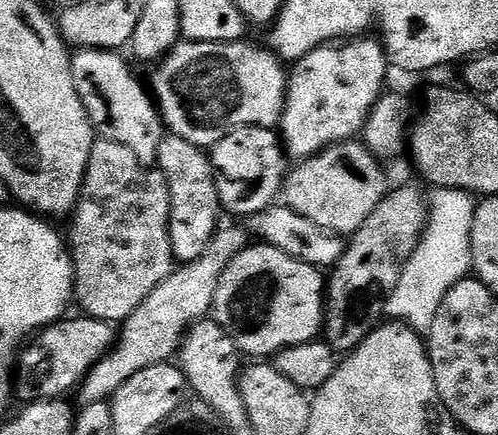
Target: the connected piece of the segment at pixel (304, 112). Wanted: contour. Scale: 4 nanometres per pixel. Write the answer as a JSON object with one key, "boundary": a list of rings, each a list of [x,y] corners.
{"boundary":[[[366,34],[344,42],[324,44],[292,65],[288,73],[285,110],[279,125],[279,135],[290,161],[302,162],[364,133],[373,108],[386,91],[385,75],[391,72],[384,43],[371,37]]]}

